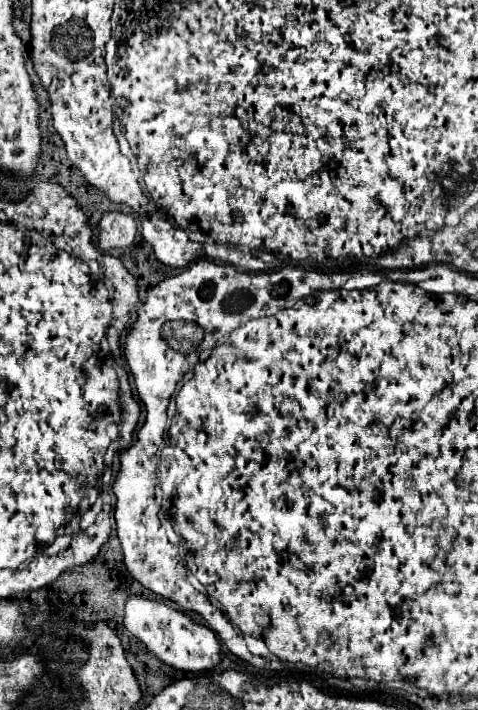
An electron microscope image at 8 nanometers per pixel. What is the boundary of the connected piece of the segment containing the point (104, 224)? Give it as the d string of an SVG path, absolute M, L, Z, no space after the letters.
M108 211L102 215L98 231L100 231L100 237L98 237L100 249L104 251L124 249L124 247L130 247L136 237L136 221L128 213Z

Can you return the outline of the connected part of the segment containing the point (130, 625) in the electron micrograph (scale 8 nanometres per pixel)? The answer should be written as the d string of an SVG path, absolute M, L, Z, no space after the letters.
M134 595L126 603L126 615L124 615L124 627L136 635L160 661L166 665L172 665L180 671L206 671L220 663L220 641L218 637L202 625L196 625L186 613L172 609L164 601L156 603L150 599L144 599L140 595Z

